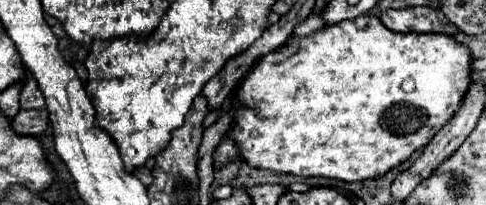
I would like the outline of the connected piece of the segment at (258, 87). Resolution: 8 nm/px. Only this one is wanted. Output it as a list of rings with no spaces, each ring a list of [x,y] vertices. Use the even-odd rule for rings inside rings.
[[[358,16],[354,20],[338,22],[334,26],[324,26],[322,30],[316,30],[314,34],[308,36],[292,36],[288,42],[278,46],[274,52],[258,58],[254,62],[252,70],[246,74],[246,78],[240,82],[238,90],[234,92],[232,98],[232,126],[226,132],[230,140],[236,142],[238,150],[242,152],[240,156],[248,166],[252,168],[264,168],[264,170],[274,170],[274,172],[284,172],[284,174],[296,174],[296,176],[324,176],[324,178],[334,178],[342,182],[358,182],[366,178],[378,178],[384,176],[388,170],[394,166],[400,166],[406,162],[418,148],[424,148],[434,134],[452,118],[454,110],[458,110],[462,102],[462,94],[466,94],[466,86],[470,86],[470,54],[464,46],[456,44],[450,36],[446,34],[398,34],[380,22],[380,18],[374,16]]]

